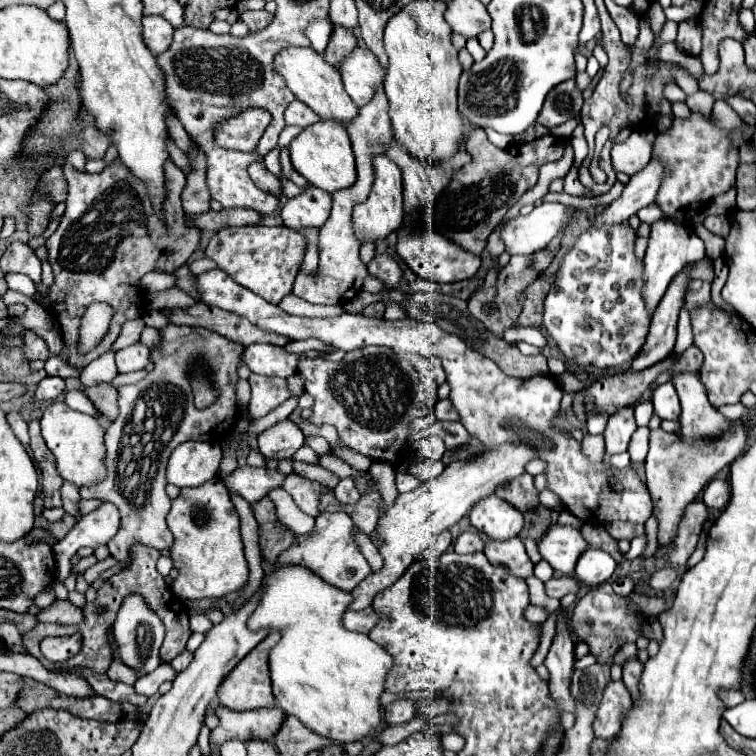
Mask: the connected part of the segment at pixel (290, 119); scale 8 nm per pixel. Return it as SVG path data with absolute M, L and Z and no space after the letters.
M293 100L287 106L287 110L285 110L285 122L287 124L297 124L297 126L305 128L309 124L319 122L319 116L307 104L303 104L301 100Z

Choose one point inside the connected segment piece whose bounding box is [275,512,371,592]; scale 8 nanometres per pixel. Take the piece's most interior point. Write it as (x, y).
(330, 553)

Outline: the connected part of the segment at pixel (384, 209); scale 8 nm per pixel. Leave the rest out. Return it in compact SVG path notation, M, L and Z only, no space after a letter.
M375 154L375 158L371 158L373 170L375 170L375 182L371 188L371 194L367 198L367 202L359 202L353 208L353 226L355 226L355 234L357 238L363 242L367 238L385 238L391 232L395 232L401 222L403 222L403 178L401 178L401 168L391 162L385 154Z

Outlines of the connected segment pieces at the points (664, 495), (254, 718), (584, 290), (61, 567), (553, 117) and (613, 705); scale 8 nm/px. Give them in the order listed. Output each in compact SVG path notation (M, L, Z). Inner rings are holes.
M741 426L727 436L711 442L691 442L685 444L677 434L669 434L663 428L651 430L649 434L649 454L645 460L645 474L647 474L647 488L655 502L655 516L659 520L659 544L667 546L675 536L677 524L683 516L683 510L689 502L697 498L697 494L715 478L719 470L729 466L747 444L749 428Z
M217 706L219 726L211 730L209 746L219 750L227 740L247 742L249 738L271 740L271 736L279 730L285 714L279 708L260 708L244 712L233 712L225 706Z
M627 222L615 226L589 226L563 256L555 274L555 282L545 296L543 330L547 338L551 338L551 342L569 362L583 370L587 370L587 364L591 370L623 368L623 364L631 362L645 346L651 312L643 302L643 260L635 256L635 240L637 230Z
M103 500L93 512L81 516L77 524L69 530L69 534L53 544L53 554L57 562L57 580L65 580L69 576L69 560L81 548L95 548L99 544L107 544L119 528L119 510L115 504Z
M573 78L565 80L547 94L537 122L545 128L559 126L579 116L581 106L583 106L583 98L581 98L581 92L575 90L575 80Z
M609 682L607 692L603 694L601 706L597 710L597 720L595 720L595 736L613 740L619 732L619 726L623 724L623 718L627 716L629 706L633 706L633 700L625 688L625 684L619 682Z

